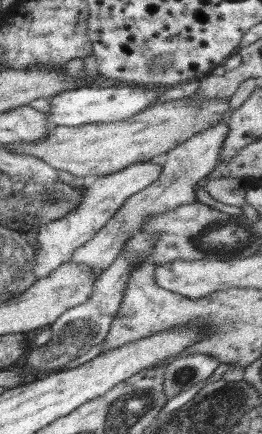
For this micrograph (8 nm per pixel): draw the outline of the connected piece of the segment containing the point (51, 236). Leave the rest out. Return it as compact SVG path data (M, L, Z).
M151 161L135 163L113 174L99 176L76 177L71 173L58 171L61 180L65 180L65 182L76 180L76 182L85 186L86 191L81 202L69 214L66 214L63 218L40 225L37 235L39 246L34 249L33 274L35 274L35 280L41 280L41 278L49 276L61 264L70 262L75 250L85 242L89 242L130 196L137 194L154 180L157 180L161 171L162 166Z

